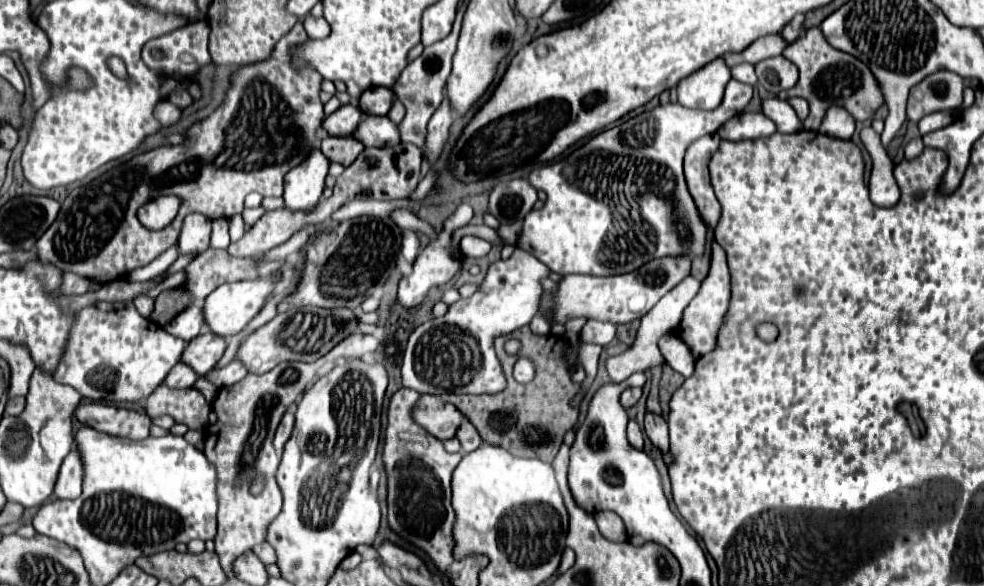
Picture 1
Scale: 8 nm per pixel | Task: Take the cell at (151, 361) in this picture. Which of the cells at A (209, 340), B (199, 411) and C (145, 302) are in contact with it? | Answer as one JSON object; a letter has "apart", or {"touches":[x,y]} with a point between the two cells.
{"A":{"touches":[182,352]},"B":{"touches":[150,394]},"C":{"touches":[137,310]}}

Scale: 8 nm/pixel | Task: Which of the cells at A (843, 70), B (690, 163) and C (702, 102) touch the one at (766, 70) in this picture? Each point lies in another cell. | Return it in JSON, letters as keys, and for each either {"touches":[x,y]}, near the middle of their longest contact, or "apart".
{"A":{"touches":[797,70]},"B":"apart","C":"apart"}

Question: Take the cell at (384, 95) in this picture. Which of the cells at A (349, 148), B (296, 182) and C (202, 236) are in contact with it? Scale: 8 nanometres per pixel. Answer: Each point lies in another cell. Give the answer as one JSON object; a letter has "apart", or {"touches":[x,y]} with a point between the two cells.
{"A":"apart","B":"apart","C":"apart"}

